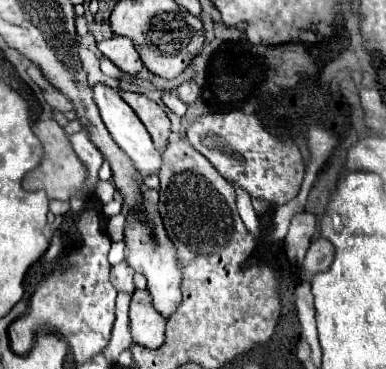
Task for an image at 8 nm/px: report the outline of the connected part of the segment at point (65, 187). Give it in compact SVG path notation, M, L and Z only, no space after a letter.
M37 120L33 124L33 132L41 140L43 160L41 160L41 164L33 172L29 172L23 178L21 186L25 190L45 190L47 196L49 198L55 198L55 200L69 200L83 186L85 166L81 164L81 160L77 160L71 144L69 144L69 138L65 136L63 128L55 120Z

